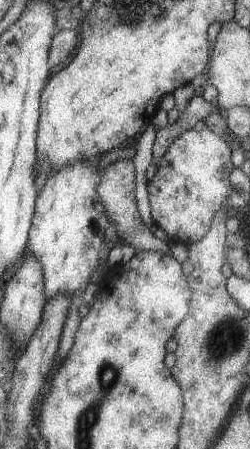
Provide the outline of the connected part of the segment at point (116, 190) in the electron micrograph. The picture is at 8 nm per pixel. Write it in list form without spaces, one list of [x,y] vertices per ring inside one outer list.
[[[121,159],[110,164],[102,172],[102,179],[98,186],[100,199],[105,203],[108,215],[115,223],[117,236],[121,242],[133,245],[139,251],[155,251],[171,255],[171,248],[167,241],[160,240],[149,227],[143,223],[143,218],[137,208],[137,166],[134,159]]]

